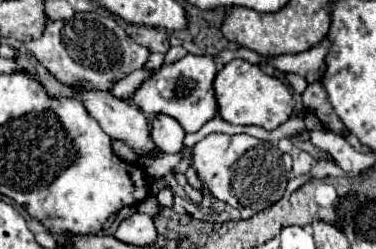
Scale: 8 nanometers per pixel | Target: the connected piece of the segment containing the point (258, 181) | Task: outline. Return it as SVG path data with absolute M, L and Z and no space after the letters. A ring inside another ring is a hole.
M208 135L192 147L190 165L196 169L202 187L216 199L230 207L256 207L258 211L282 199L290 179L292 159L274 147L270 141L250 135Z

